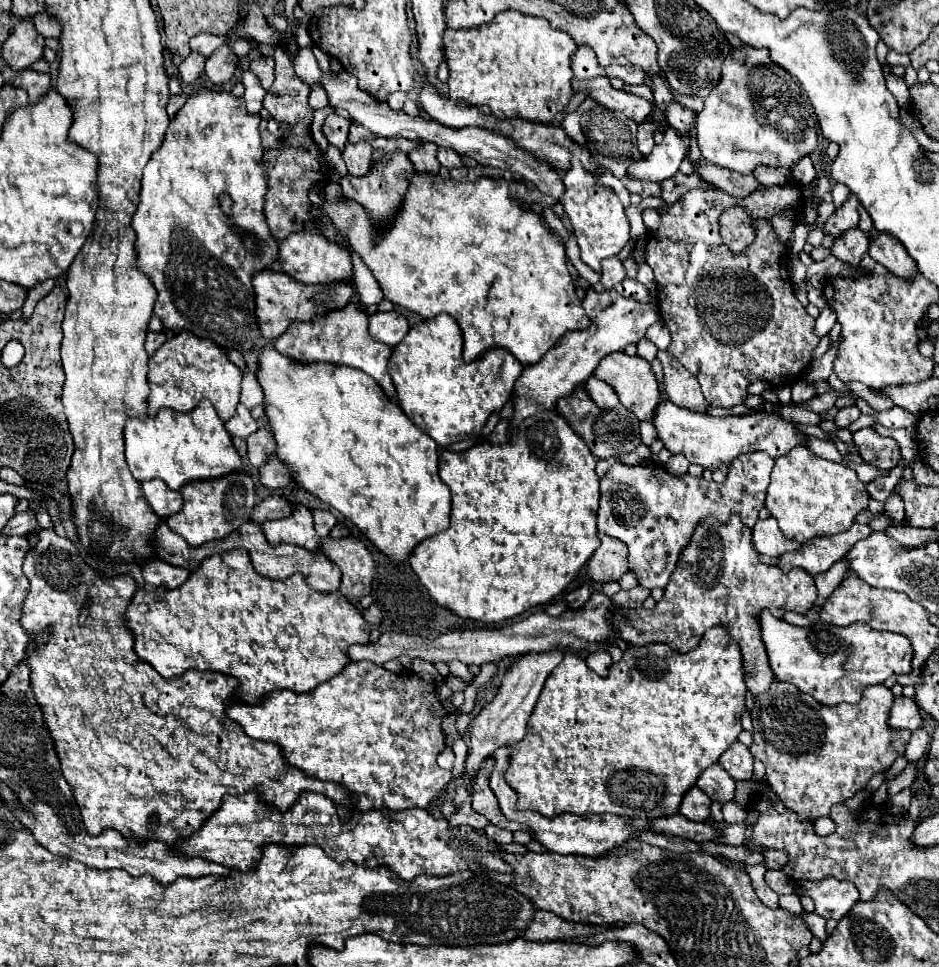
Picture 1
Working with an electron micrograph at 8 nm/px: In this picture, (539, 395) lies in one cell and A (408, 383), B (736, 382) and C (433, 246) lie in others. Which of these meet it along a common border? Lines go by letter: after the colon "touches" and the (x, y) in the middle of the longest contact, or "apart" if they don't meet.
A: touches (516, 381)
B: touches (658, 312)
C: touches (564, 334)

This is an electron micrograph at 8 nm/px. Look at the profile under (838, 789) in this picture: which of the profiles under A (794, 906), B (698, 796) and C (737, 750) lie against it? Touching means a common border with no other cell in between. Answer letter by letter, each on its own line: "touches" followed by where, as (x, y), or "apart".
A: apart
B: apart
C: touches (750, 753)

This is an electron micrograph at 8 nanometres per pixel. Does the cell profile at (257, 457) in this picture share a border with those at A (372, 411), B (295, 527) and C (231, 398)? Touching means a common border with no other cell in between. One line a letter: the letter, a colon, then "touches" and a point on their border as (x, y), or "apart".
A: touches (274, 440)
B: apart
C: apart

